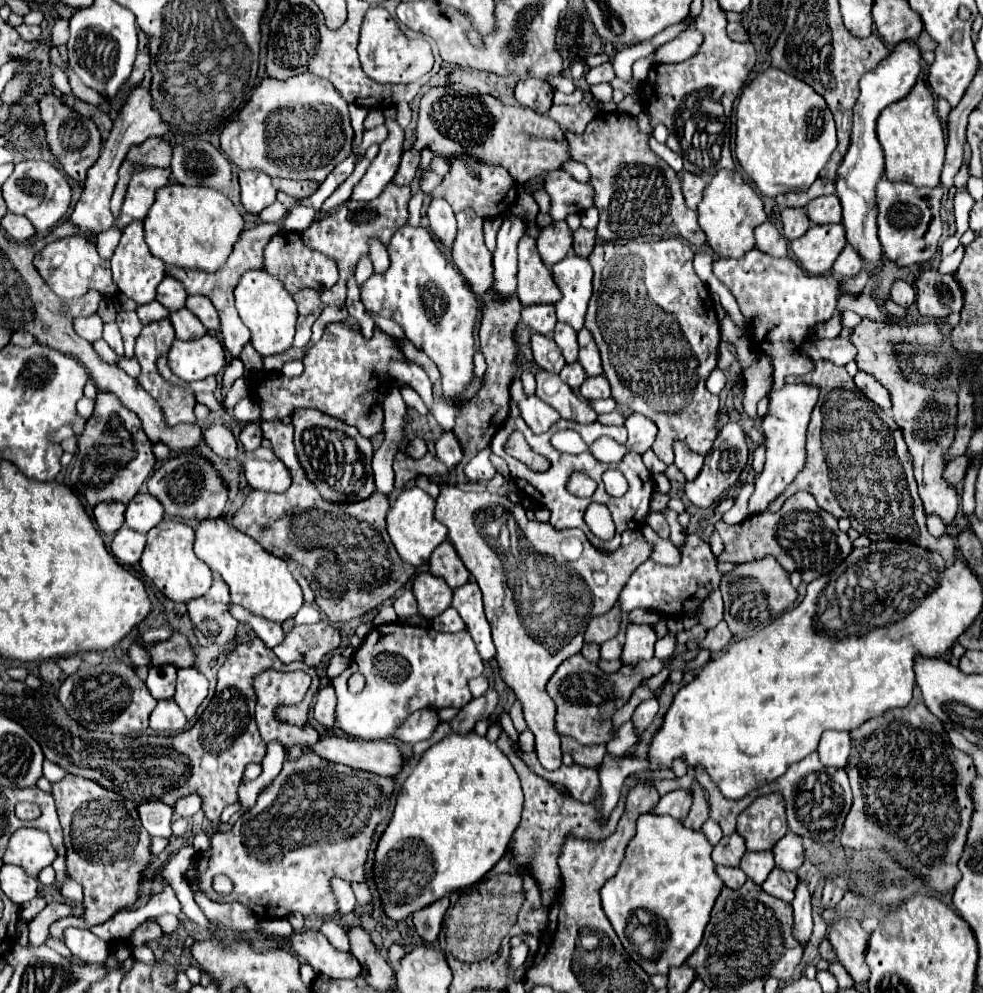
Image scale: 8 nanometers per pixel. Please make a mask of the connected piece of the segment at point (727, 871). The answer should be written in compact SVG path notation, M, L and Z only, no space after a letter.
M718 865L718 867L716 867L716 873L718 873L718 877L724 881L724 885L730 887L730 889L742 887L744 881L748 879L746 873L744 873L740 867L722 867L722 865Z

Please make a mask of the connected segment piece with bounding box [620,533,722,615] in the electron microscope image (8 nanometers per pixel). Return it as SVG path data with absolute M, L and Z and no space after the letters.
M686 533L684 545L680 547L680 555L682 559L674 567L660 565L650 559L638 565L638 569L632 573L632 577L628 579L626 587L620 593L622 613L628 613L636 607L650 611L682 611L680 615L692 615L694 611L698 611L698 607L710 597L710 593L718 589L722 575L718 571L708 541L704 541L700 535Z

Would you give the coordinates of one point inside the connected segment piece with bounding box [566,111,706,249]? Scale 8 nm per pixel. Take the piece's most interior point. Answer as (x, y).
(638, 195)

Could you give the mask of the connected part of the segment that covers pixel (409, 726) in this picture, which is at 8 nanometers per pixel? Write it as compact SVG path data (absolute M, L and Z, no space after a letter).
M424 707L422 711L412 713L406 723L394 733L400 741L404 743L418 743L424 739L430 739L434 727L438 727L440 717L438 717L438 709L436 707Z

